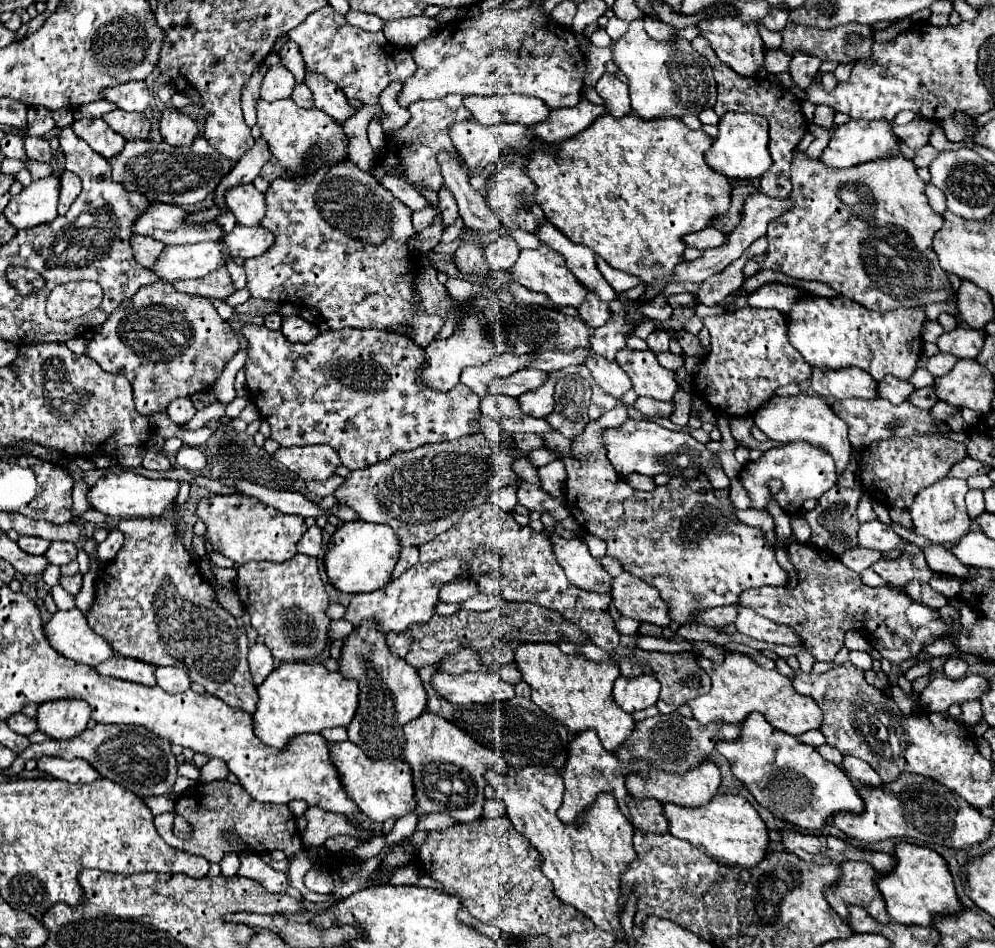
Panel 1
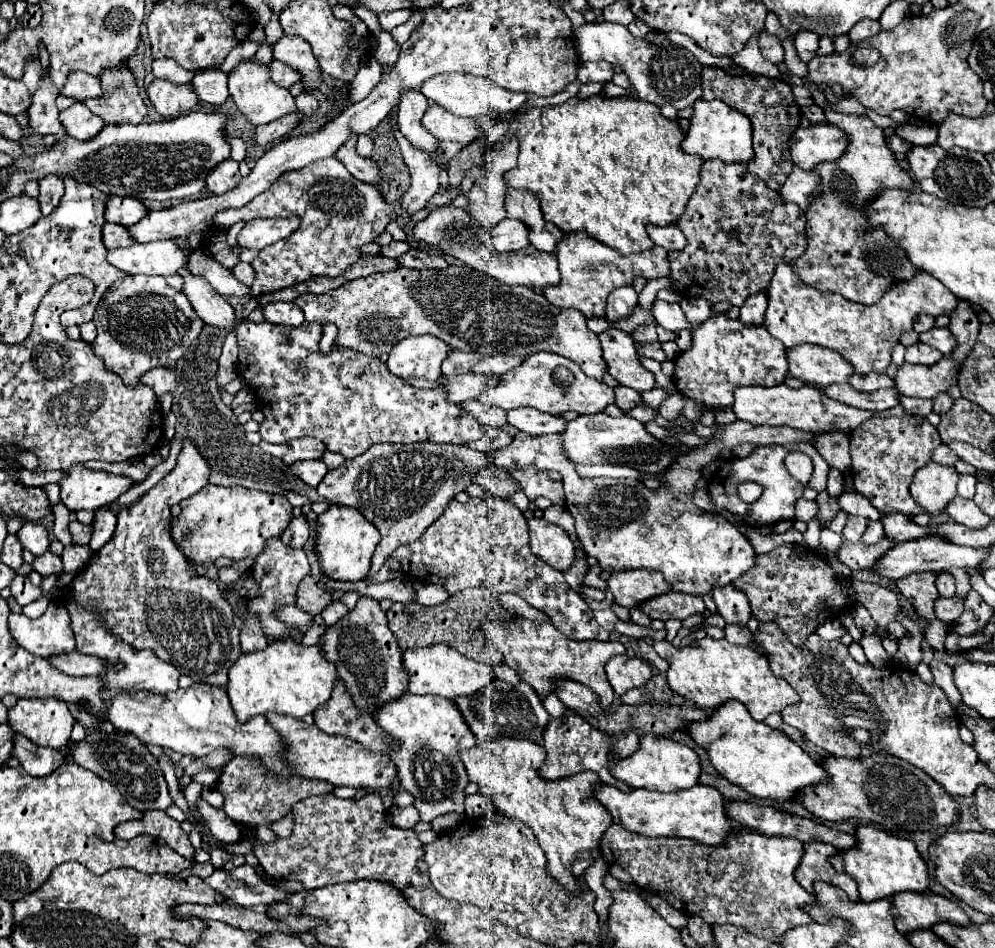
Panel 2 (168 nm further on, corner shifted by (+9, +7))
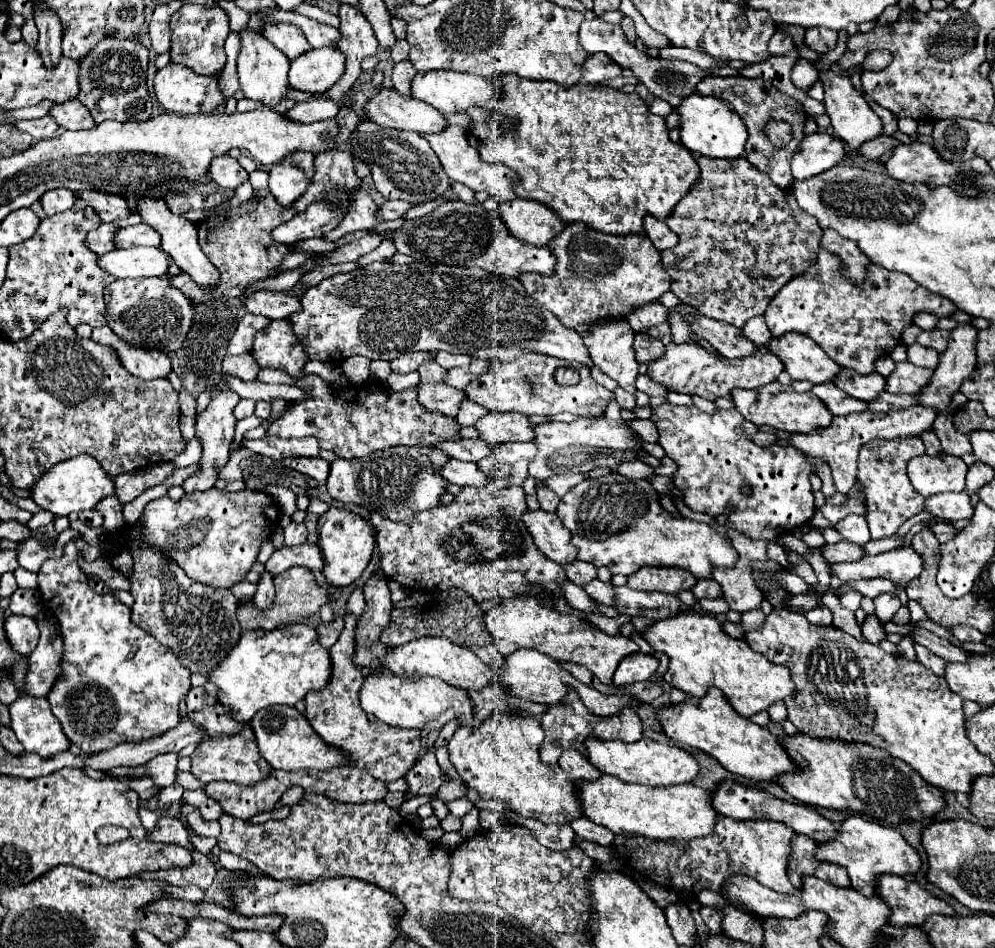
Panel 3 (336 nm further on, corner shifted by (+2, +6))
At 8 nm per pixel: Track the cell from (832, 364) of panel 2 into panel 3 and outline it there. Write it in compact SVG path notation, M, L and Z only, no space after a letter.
M787 334L773 338L767 348L775 352L783 364L785 372L793 380L809 380L813 384L831 382L839 374L839 364L835 364L811 338L803 334Z

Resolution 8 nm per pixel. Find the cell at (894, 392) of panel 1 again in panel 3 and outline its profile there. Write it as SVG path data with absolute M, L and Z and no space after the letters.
M841 368L839 376L833 382L849 396L867 402L867 400L875 400L875 396L879 396L879 392L885 390L887 380L877 372L871 376L869 374L861 376L861 374L853 372L851 368Z

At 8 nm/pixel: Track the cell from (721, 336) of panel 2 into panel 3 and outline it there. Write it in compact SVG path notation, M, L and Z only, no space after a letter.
M699 340L687 342L687 344L675 344L669 342L665 346L665 356L649 364L649 376L657 382L667 384L675 392L699 396L705 400L717 400L717 398L731 398L733 388L759 388L765 384L771 384L777 380L777 376L783 372L783 362L779 362L779 356L775 356L771 350L761 346L755 356L747 358L723 358L717 354L711 354Z

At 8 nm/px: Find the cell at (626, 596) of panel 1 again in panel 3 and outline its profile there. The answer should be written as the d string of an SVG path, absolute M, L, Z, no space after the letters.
M643 566L639 572L627 578L627 586L643 592L669 592L677 594L681 590L689 590L695 584L695 576L681 568L659 568L659 566Z

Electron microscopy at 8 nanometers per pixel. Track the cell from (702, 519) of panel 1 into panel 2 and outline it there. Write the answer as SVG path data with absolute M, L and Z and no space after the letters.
M734 421L724 425L724 429L714 435L716 445L696 449L690 455L680 455L676 465L672 463L666 471L666 485L658 491L648 489L638 479L580 479L574 465L560 455L560 433L530 437L524 433L514 435L512 443L504 449L490 453L490 463L506 469L526 469L528 465L542 471L562 473L566 489L566 509L576 521L576 535L586 551L586 555L596 557L598 565L608 571L628 571L628 569L654 569L664 575L672 591L684 591L692 595L710 593L714 587L728 585L744 571L752 569L756 563L756 551L750 541L722 515L700 513L692 503L692 491L696 481L702 477L702 465L708 465L724 449L734 449L740 443L752 445L788 445L806 441L812 443L816 433L798 431L790 427L756 427L744 421Z

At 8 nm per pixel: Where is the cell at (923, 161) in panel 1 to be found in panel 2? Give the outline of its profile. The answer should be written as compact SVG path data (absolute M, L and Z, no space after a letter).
M890 135L888 137L888 147L894 151L894 153L908 153L910 151L910 143L906 143L902 137L898 137L898 135Z

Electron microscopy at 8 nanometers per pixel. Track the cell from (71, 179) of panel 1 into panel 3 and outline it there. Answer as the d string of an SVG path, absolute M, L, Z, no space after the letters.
M55 188L55 190L47 190L41 196L41 204L43 204L43 212L47 216L55 216L59 212L65 212L67 208L71 208L75 202L75 194L67 188Z

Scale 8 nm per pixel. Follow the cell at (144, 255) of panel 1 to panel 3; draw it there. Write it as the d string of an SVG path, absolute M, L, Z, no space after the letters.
M101 224L97 230L91 230L87 234L87 246L97 252L99 256L105 252L115 250L115 232L119 232L117 226L113 224Z

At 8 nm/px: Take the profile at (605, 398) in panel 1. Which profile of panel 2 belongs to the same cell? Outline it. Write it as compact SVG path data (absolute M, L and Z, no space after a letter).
M542 351L542 353L526 357L518 367L504 373L498 379L498 383L486 385L484 391L478 395L478 401L484 405L496 405L496 407L506 409L506 411L518 409L518 407L534 407L534 409L544 411L544 413L559 414L567 411L578 411L580 415L582 413L602 413L608 405L614 403L614 391L606 383L596 381L596 379L584 375L582 371L572 371L574 383L568 387L563 388L555 384L552 371L558 365L566 365L568 369L580 369L570 359Z

